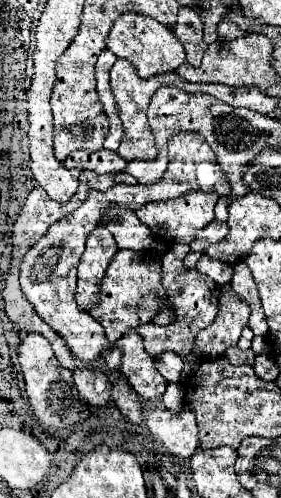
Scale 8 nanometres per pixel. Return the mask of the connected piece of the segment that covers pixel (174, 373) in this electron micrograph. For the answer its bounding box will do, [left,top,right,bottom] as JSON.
[154,352,184,382]

